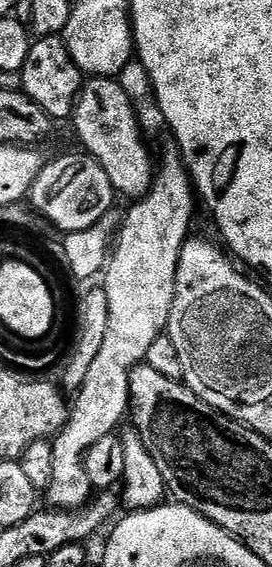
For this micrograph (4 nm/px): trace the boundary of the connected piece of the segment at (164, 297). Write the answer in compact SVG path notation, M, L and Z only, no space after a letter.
M171 148L163 156L157 167L154 183L150 185L147 194L133 203L134 207L126 214L122 222L122 231L118 234L118 243L114 246L114 255L108 258L104 266L106 283L104 289L108 296L108 332L104 334L104 345L96 352L96 360L92 360L92 368L88 368L88 376L84 376L82 385L77 387L78 399L73 399L70 406L70 419L63 430L59 430L53 439L54 468L48 481L50 487L49 505L54 508L73 508L85 506L92 497L92 487L86 471L86 452L100 436L115 433L122 422L122 417L128 414L130 405L130 374L134 367L145 359L148 348L156 344L159 336L167 333L171 325L170 313L174 303L174 289L178 275L178 261L182 245L191 237L190 221L194 218L194 198L196 202L196 187L191 179L190 171L182 160L177 149Z

